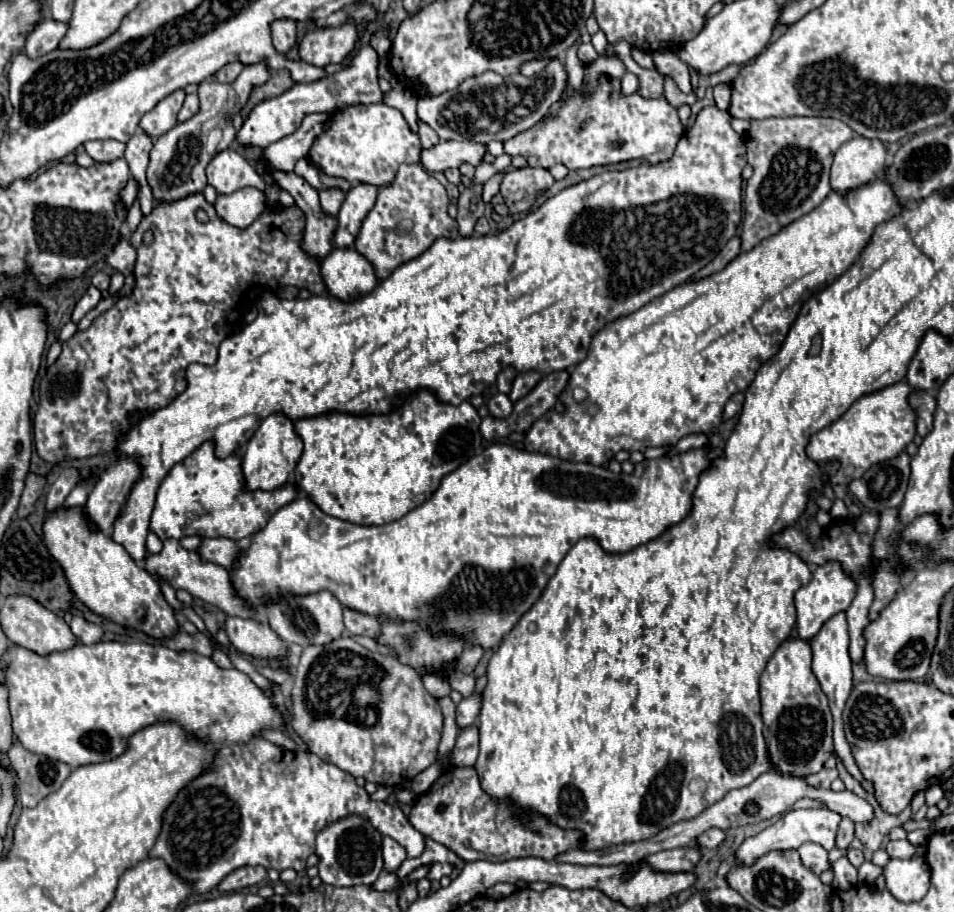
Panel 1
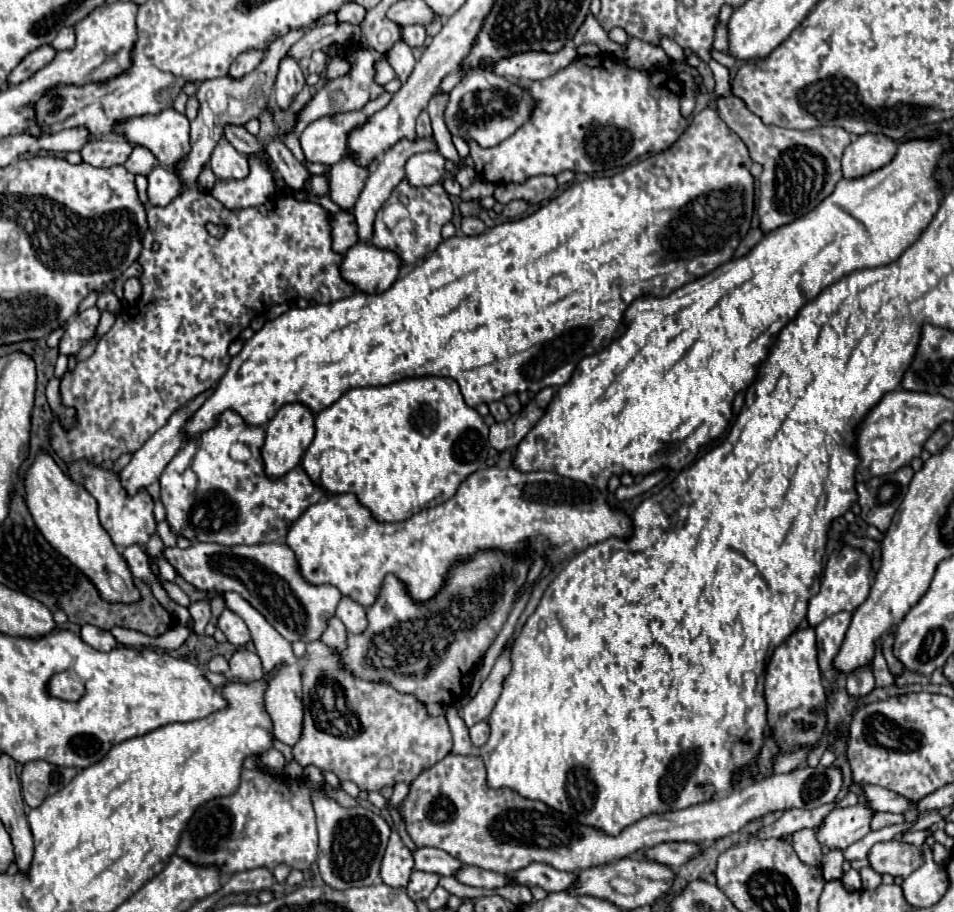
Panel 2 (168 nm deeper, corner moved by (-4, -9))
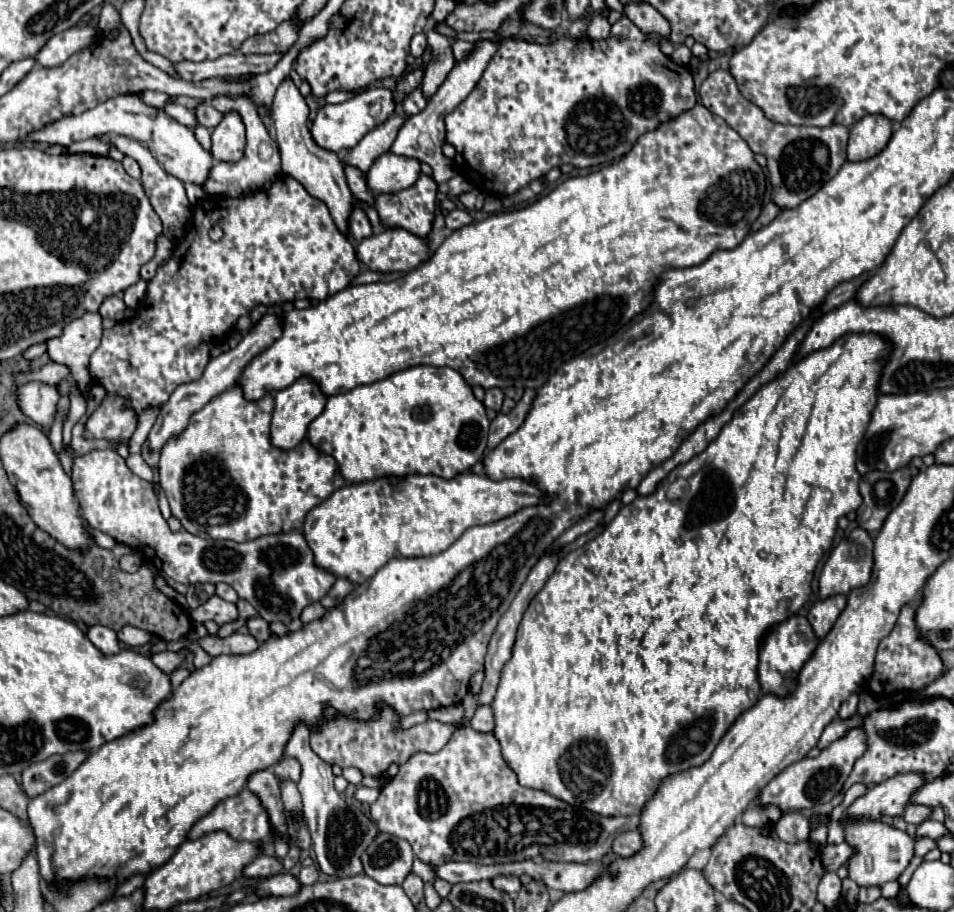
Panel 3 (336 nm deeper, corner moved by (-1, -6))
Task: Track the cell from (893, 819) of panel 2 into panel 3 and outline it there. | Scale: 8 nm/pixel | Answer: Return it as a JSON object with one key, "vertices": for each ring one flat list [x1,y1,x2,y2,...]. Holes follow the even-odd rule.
{"vertices":[[908,805,902,819,906,823,914,823,914,825,920,825,922,821,926,821,930,817,930,809,924,807,924,805]]}

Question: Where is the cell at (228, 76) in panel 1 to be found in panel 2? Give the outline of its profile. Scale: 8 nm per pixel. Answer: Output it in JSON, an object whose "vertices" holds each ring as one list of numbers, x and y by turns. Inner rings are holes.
{"vertices":[[247,50,247,52,239,54,237,60,231,64,229,74,231,74,233,78,241,78,241,76,249,74,251,70,255,70,255,68,261,64,261,60,265,58,265,52,267,52,267,50]]}

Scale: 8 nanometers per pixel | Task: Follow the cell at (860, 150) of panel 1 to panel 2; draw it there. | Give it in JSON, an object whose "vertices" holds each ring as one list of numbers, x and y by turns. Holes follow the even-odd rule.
{"vertices":[[861,134,857,136,843,154,843,176,855,178,883,164,889,164,897,152,897,142,887,138,885,134]]}

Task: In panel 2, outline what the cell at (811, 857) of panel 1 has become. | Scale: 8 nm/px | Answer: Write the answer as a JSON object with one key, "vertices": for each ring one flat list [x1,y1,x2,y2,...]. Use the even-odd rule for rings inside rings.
{"vertices":[[801,828,801,830,793,832,791,844,793,844,793,850,799,856,799,860,803,860,805,864,819,864,821,866,823,852,821,852,821,844,817,842,815,830]]}

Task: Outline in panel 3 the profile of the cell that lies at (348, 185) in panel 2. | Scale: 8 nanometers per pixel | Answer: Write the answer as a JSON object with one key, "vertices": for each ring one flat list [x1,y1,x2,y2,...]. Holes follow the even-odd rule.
{"vertices":[[400,113,390,115,386,123,372,129,372,133,366,133,356,147,346,151,346,155,340,159,342,165,356,165,356,169,360,169,364,173,364,177,366,177,372,163,382,153,390,151,390,145,394,143,396,133,398,133,398,129,402,127,404,121,406,121,406,117,402,117]]}

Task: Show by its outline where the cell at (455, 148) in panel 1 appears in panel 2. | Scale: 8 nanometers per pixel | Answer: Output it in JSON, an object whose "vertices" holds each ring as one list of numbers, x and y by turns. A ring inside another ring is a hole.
{"vertices":[[421,152,413,154,405,164,405,178,411,186,431,186,443,180,445,176,443,156,439,152]]}

